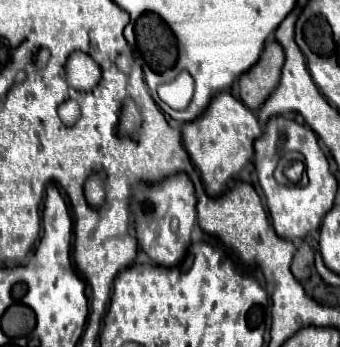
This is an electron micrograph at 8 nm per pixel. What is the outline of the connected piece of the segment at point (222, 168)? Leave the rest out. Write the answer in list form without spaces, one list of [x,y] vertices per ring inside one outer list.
[[[222,91],[220,95],[216,95],[202,115],[182,123],[184,147],[192,163],[200,169],[208,195],[216,197],[226,191],[228,187],[226,183],[232,177],[236,177],[238,171],[252,159],[254,141],[260,137],[260,133],[262,133],[260,123],[252,115],[252,111],[246,109],[246,105],[236,97],[232,97],[232,93],[228,91]]]

